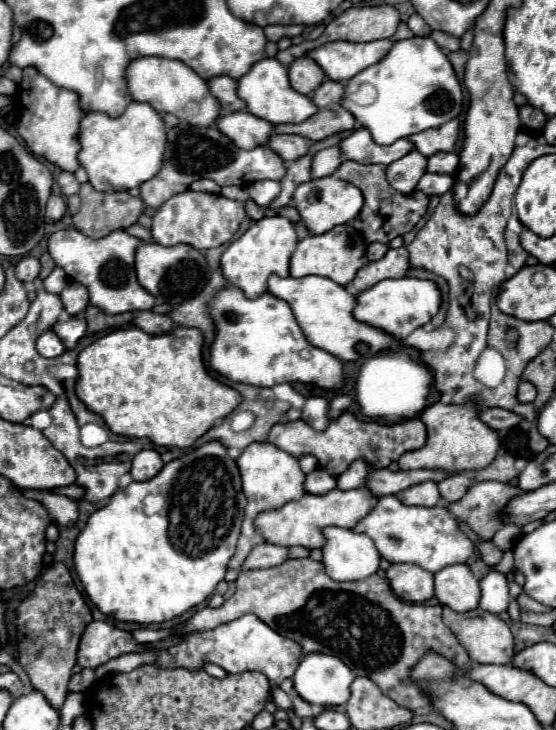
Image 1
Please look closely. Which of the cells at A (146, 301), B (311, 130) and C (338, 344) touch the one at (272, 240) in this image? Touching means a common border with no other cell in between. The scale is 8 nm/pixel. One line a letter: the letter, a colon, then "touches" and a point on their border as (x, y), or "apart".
A: apart
B: apart
C: touches (275, 274)

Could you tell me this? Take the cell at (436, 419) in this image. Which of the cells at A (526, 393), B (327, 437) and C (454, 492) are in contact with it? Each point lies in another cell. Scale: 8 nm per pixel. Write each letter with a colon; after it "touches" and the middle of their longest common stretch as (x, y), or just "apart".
A: apart
B: touches (425, 441)
C: touches (457, 472)

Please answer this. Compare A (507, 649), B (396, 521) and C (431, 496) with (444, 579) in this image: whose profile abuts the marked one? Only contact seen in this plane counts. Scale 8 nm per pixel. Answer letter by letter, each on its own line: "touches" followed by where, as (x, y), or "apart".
A: touches (457, 611)
B: touches (450, 564)
C: apart

